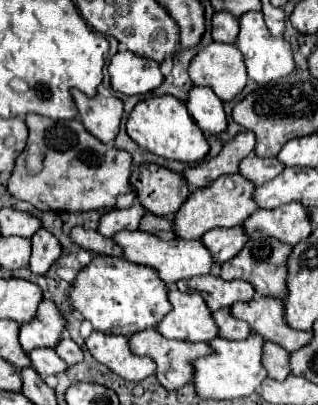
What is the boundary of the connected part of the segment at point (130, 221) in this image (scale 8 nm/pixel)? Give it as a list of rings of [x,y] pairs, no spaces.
[[[131,204],[125,210],[119,210],[119,208],[109,210],[101,216],[97,232],[103,234],[105,238],[111,238],[119,230],[137,230],[139,218],[143,218],[143,214],[145,214],[145,210],[139,204]]]

